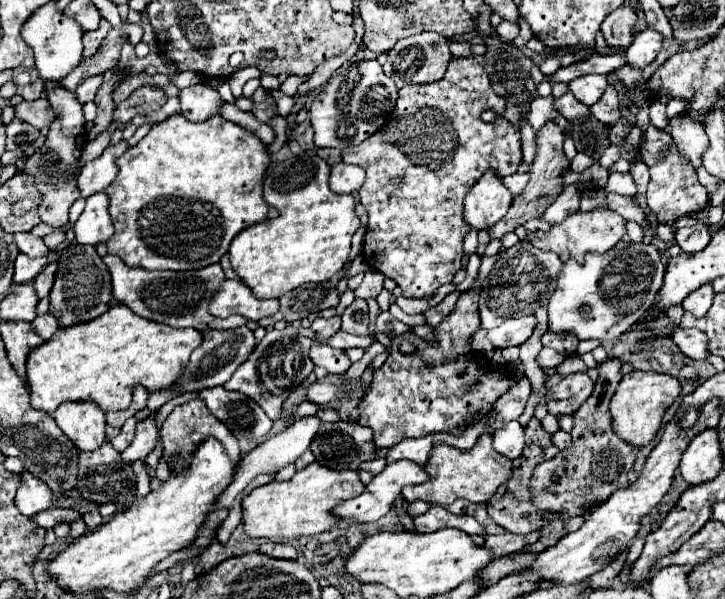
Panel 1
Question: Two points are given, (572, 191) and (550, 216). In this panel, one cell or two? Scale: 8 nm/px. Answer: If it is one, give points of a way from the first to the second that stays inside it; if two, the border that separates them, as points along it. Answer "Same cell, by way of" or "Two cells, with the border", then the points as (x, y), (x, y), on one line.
Same cell, by way of (561, 204)

